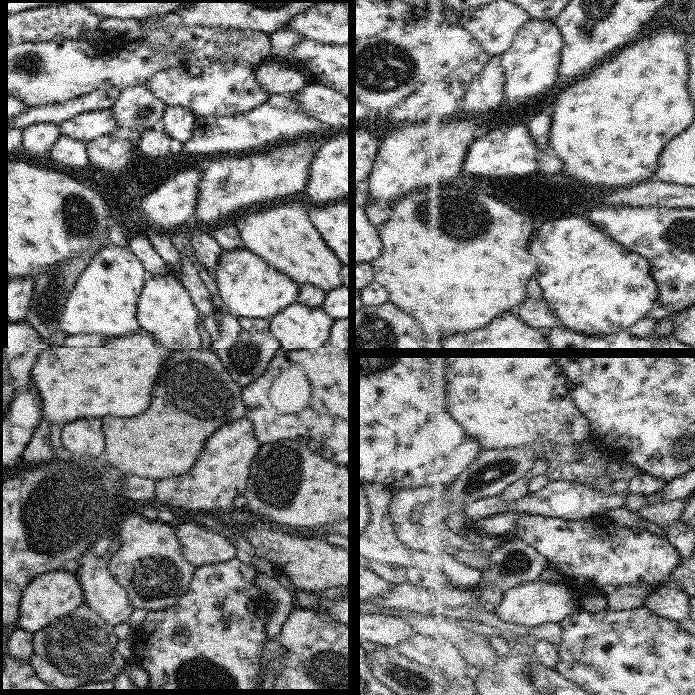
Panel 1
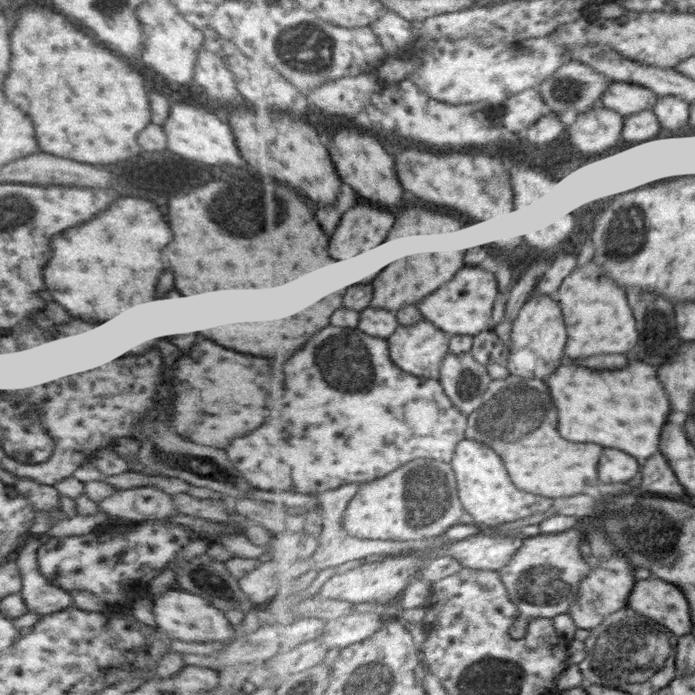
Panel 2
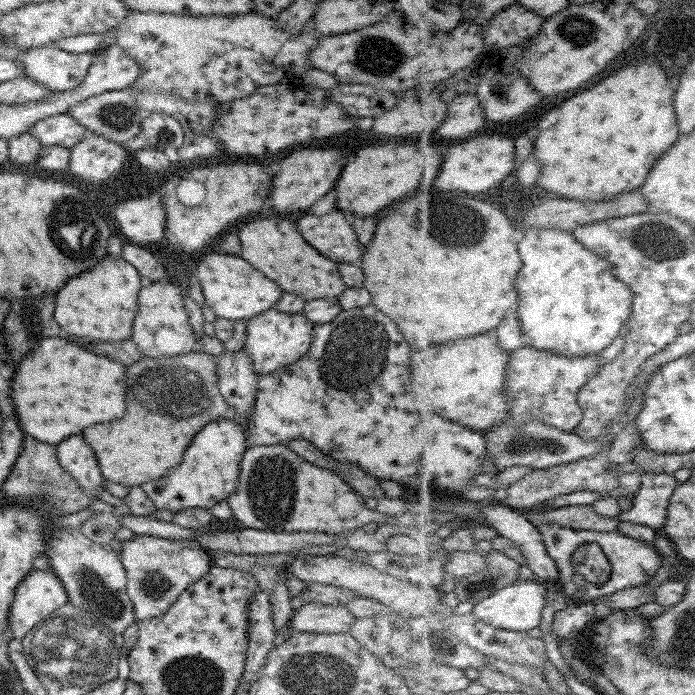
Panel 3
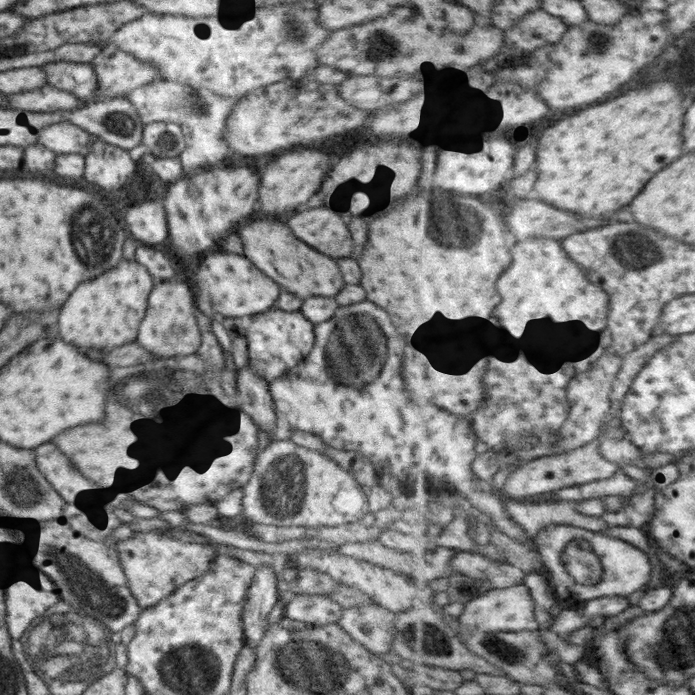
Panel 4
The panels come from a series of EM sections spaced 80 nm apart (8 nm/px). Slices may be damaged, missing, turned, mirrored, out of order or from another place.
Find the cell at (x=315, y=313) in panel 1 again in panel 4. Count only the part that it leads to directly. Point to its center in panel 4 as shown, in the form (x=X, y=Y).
(x=277, y=339)

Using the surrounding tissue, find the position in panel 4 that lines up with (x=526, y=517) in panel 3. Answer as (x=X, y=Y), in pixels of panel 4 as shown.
(x=516, y=511)

